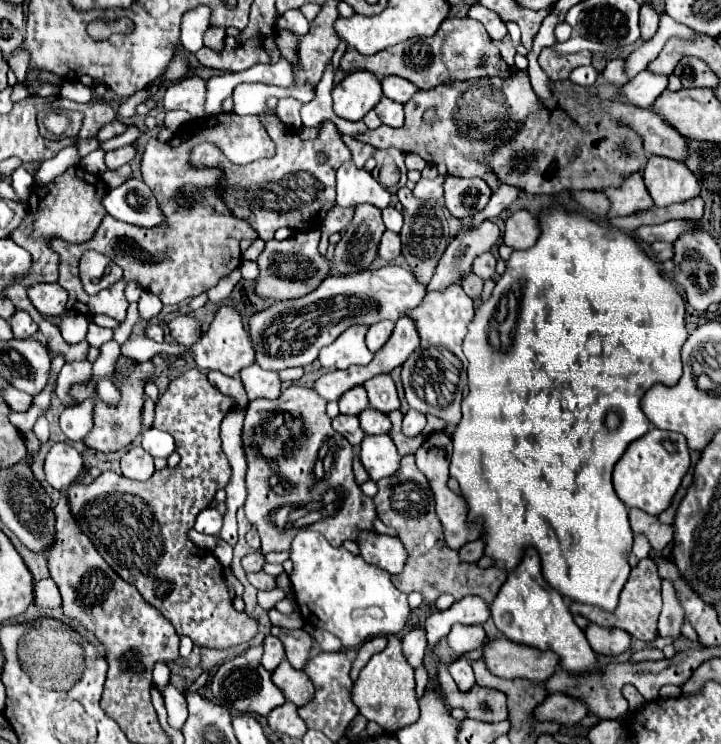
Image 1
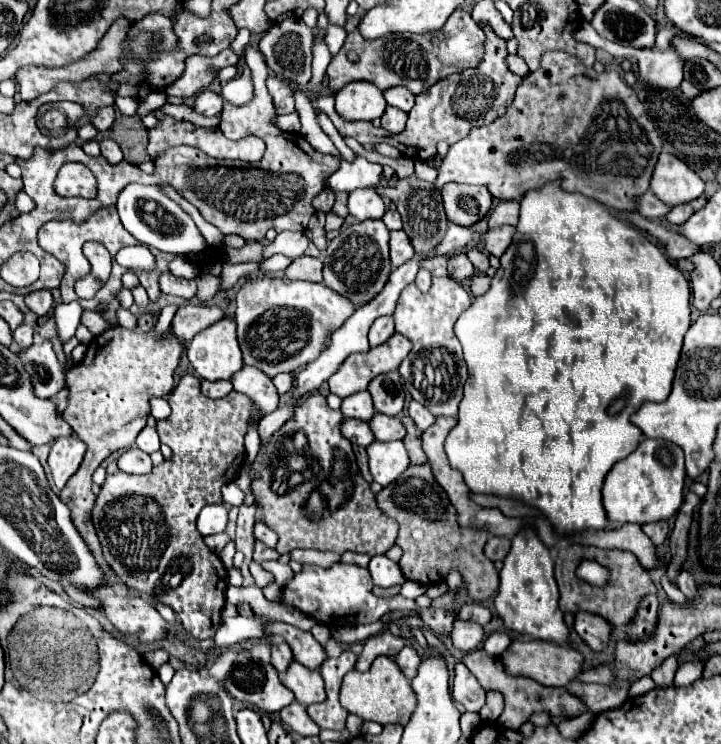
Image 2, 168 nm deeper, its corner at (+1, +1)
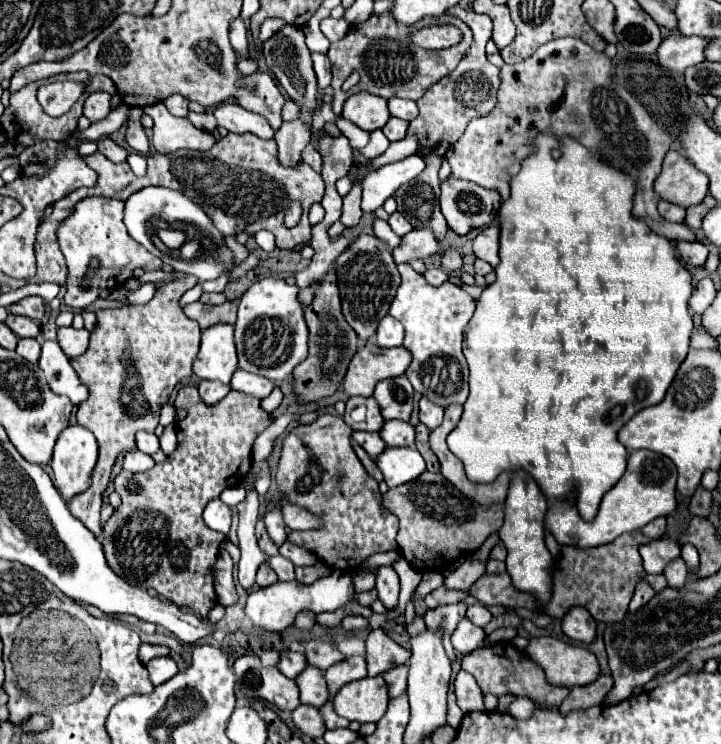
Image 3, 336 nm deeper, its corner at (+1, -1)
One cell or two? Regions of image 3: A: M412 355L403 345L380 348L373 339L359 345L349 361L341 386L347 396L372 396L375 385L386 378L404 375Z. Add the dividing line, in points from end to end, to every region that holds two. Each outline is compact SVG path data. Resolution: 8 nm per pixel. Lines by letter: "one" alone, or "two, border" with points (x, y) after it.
A: one

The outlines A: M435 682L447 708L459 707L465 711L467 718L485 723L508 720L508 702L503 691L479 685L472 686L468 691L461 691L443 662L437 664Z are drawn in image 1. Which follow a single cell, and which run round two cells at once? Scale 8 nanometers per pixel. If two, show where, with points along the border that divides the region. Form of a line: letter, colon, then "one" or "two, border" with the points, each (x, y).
A: one

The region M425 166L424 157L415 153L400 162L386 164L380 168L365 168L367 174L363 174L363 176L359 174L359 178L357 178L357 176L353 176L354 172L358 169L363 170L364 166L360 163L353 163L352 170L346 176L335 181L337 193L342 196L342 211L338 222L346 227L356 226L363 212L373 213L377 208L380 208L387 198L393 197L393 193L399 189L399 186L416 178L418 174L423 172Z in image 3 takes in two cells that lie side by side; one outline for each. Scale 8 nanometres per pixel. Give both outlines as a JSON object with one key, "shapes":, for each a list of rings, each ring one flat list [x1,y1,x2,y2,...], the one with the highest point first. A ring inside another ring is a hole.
{"shapes":[[[415,153,400,162,386,164,380,168,365,168,367,174,363,174,363,176,359,174,359,178,357,178,357,176,353,176,354,172,358,169,363,170,364,166,360,163,353,163,352,170,335,181,335,187,339,195,345,196,353,185,360,185,362,211,373,213,382,206,387,198,393,197,393,193,399,189,399,186,421,174,425,166,424,157]],[[356,184,349,189,348,194,342,196,342,211,338,222,346,227,354,227,362,213,362,188]]]}

